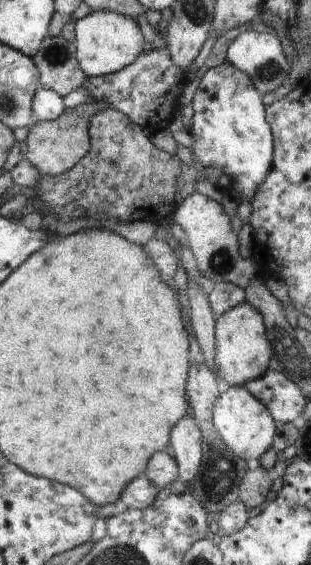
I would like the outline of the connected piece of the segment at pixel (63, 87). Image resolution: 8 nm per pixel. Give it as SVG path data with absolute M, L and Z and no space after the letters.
M49 34L34 59L41 70L42 84L56 90L61 96L69 96L71 92L85 87L90 80L90 76L85 72L78 58L76 41L66 40L62 35L55 37Z

